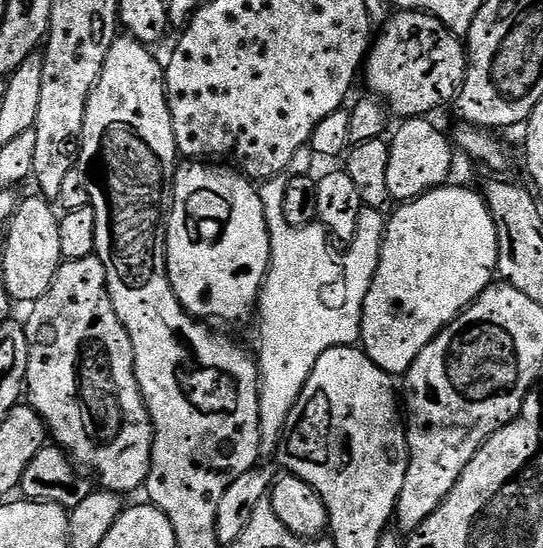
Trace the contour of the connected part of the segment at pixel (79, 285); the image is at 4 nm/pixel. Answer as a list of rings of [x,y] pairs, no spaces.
[[[91,256],[84,260],[72,260],[71,262],[63,261],[62,267],[56,272],[56,276],[48,288],[48,292],[39,302],[33,303],[31,310],[34,311],[31,312],[30,319],[25,319],[24,322],[26,327],[26,339],[30,345],[25,388],[29,405],[33,406],[34,411],[45,420],[49,437],[53,439],[57,445],[61,446],[79,467],[85,468],[85,466],[87,466],[88,469],[95,470],[95,472],[98,473],[98,478],[102,481],[99,482],[101,489],[111,490],[113,494],[123,496],[129,496],[133,490],[141,491],[146,485],[148,472],[150,471],[154,429],[152,428],[152,420],[150,419],[150,413],[146,407],[146,401],[142,399],[142,393],[140,392],[138,381],[136,380],[132,340],[116,316],[116,308],[112,308],[112,300],[110,299],[110,293],[106,287],[106,269],[104,268],[104,264],[97,256]]]

